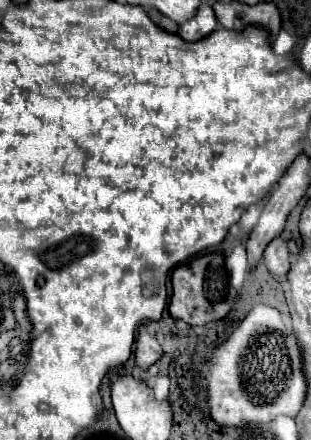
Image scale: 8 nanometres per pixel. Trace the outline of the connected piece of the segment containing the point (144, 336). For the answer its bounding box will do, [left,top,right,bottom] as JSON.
[134,325,162,371]

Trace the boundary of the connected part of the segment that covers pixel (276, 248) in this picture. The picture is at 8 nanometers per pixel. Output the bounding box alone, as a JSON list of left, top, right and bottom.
[264,237,290,277]

